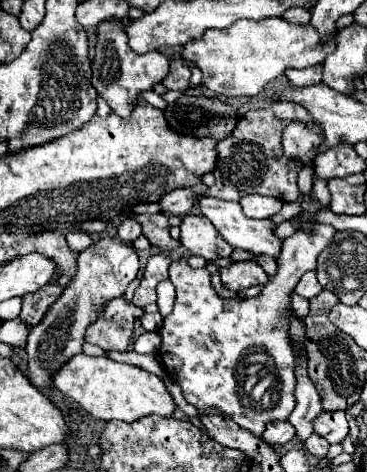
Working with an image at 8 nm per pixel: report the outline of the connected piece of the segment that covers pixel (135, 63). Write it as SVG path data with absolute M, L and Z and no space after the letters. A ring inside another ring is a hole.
M105 20L99 24L99 36L95 46L93 58L93 78L91 84L95 86L97 94L109 104L109 108L127 118L135 108L135 102L141 100L141 92L149 92L155 84L161 84L169 72L169 58L165 54L135 54L127 44L127 34L119 20Z

